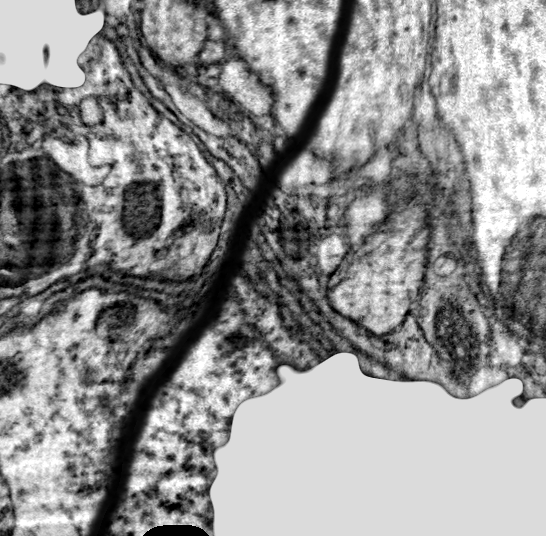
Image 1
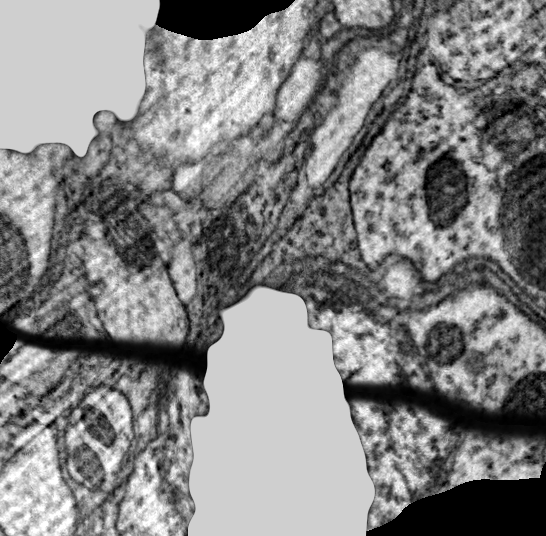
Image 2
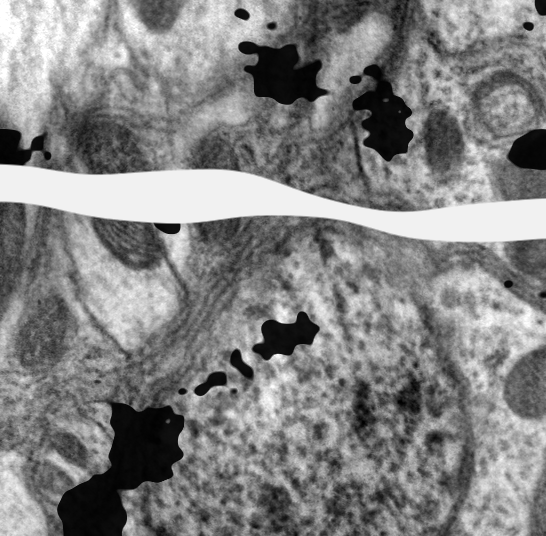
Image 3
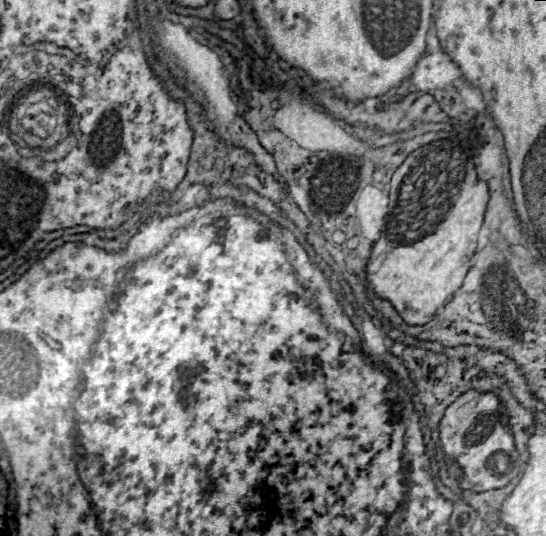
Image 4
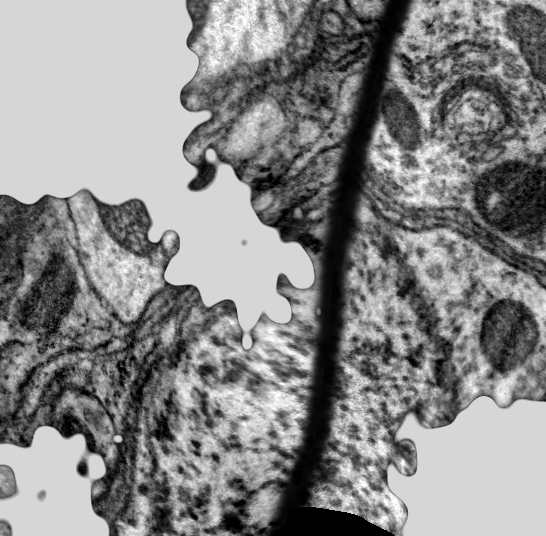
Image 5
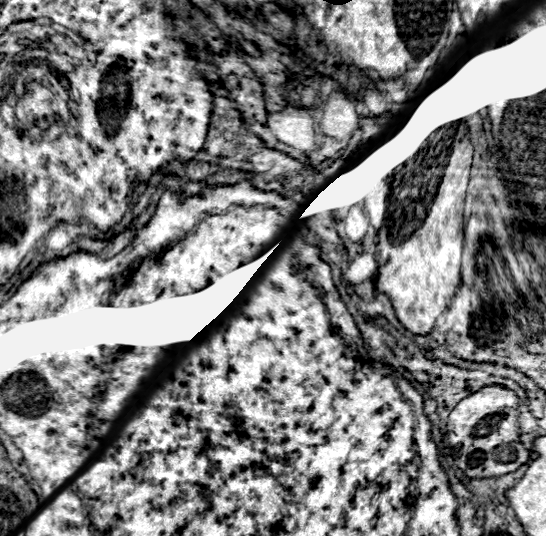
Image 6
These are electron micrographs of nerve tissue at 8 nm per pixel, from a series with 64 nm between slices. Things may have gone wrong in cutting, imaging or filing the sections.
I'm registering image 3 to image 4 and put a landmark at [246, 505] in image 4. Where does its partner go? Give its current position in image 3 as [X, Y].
[299, 527]

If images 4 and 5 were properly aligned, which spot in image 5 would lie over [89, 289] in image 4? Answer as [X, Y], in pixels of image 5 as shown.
[425, 273]

